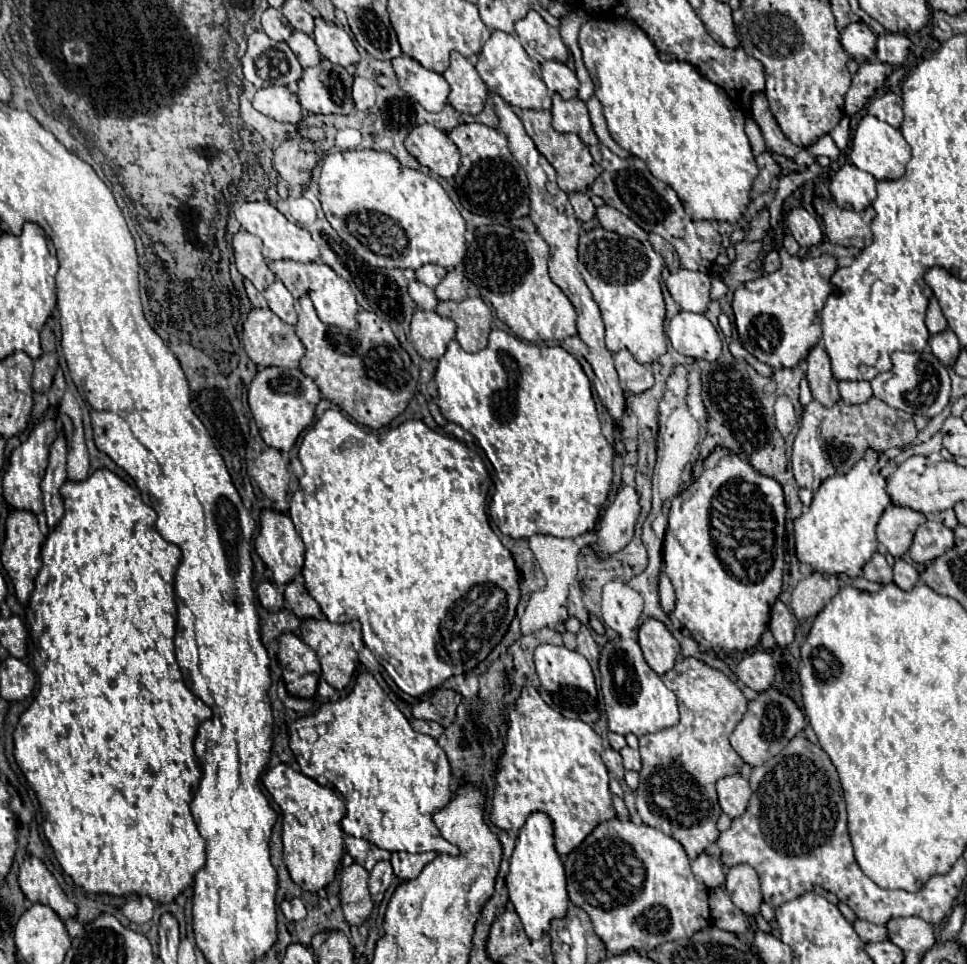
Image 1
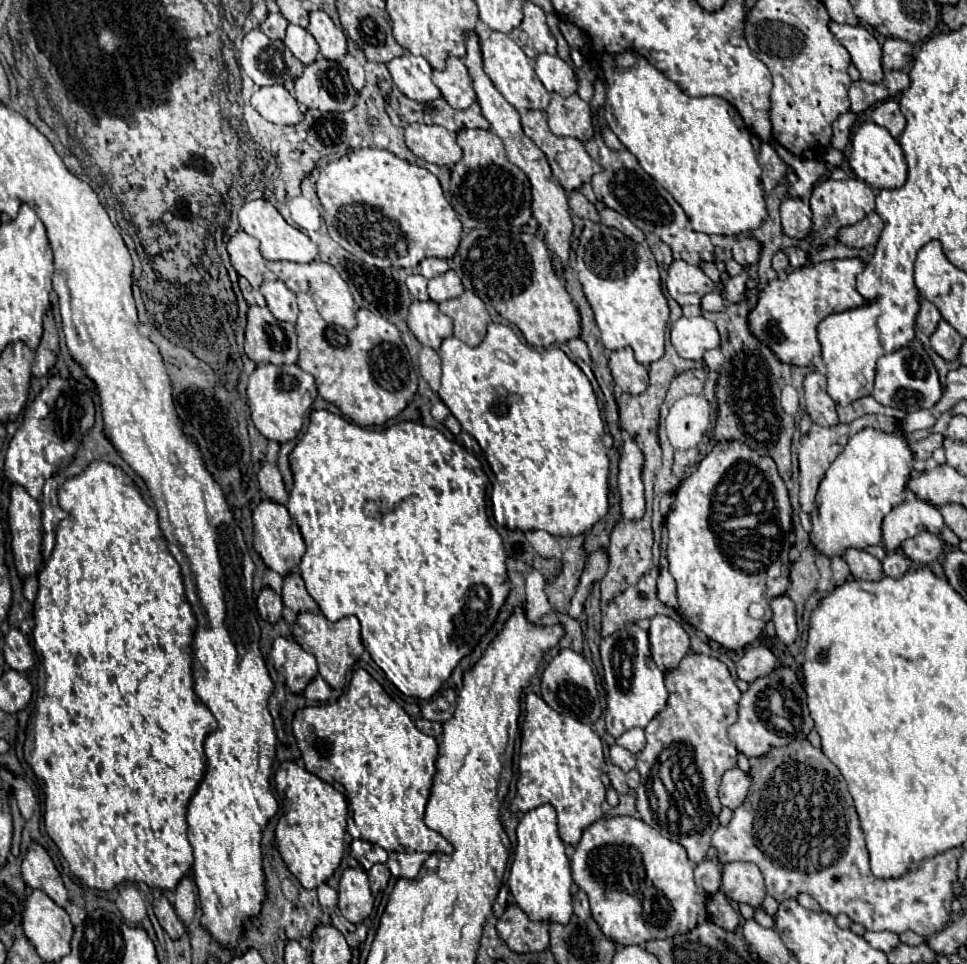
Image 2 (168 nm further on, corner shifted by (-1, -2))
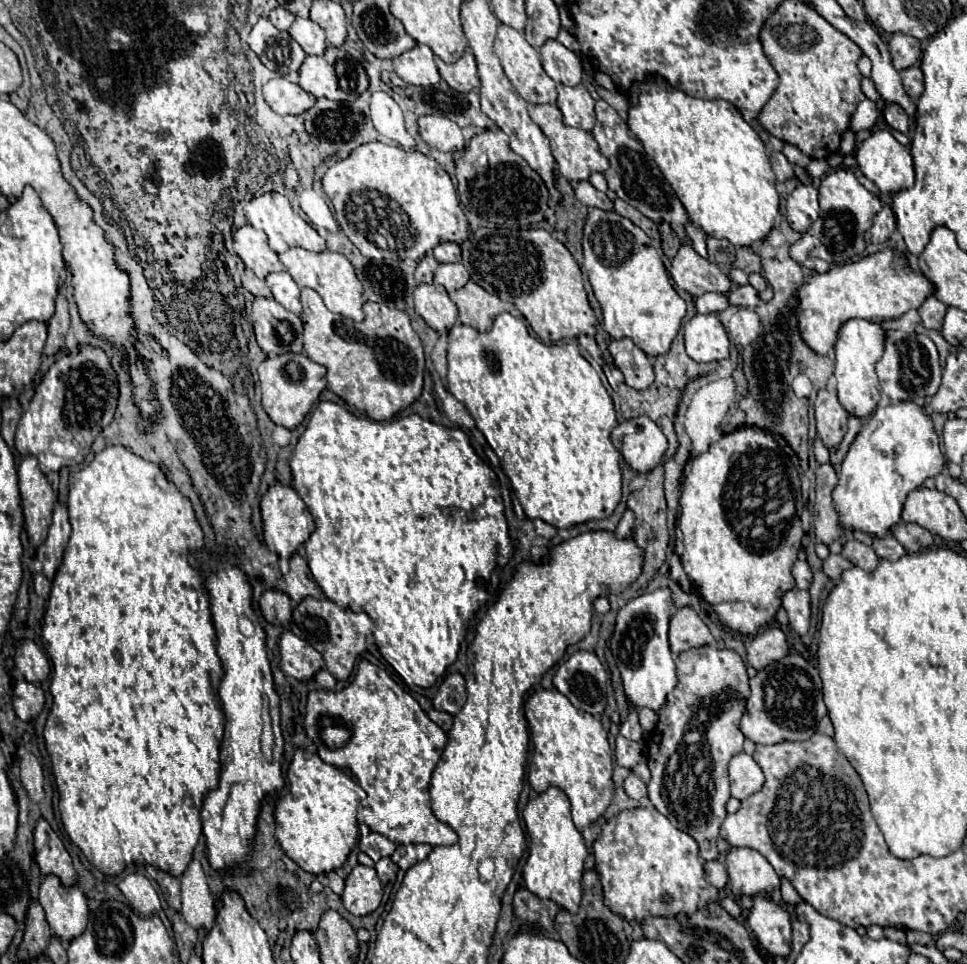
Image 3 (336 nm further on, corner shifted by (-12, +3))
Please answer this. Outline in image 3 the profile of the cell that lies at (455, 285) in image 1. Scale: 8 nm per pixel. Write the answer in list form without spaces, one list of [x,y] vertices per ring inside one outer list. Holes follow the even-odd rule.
[[[449,263],[449,265],[439,265],[435,271],[435,285],[443,285],[447,293],[461,289],[469,281],[467,269],[461,263]]]

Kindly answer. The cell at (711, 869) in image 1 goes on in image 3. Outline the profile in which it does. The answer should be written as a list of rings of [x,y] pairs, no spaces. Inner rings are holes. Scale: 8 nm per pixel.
[[[707,861],[705,875],[707,875],[707,881],[717,889],[723,889],[727,885],[727,869],[721,861]]]

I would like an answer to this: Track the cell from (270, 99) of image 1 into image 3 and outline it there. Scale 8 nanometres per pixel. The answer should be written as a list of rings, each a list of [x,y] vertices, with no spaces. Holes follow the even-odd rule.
[[[275,77],[263,85],[263,97],[279,115],[299,115],[313,107],[313,99],[299,85],[285,77]]]

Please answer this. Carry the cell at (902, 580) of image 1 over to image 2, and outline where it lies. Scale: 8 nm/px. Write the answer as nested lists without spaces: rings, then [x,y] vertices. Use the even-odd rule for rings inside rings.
[[[898,550],[896,552],[886,552],[886,558],[882,560],[882,568],[886,576],[900,578],[908,570],[908,558],[902,556]]]

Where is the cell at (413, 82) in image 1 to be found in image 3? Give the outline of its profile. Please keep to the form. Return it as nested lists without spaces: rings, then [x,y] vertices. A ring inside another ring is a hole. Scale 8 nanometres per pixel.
[[[417,45],[415,49],[405,51],[393,59],[395,73],[409,85],[431,87],[441,81],[441,75],[435,65],[435,55],[427,45]]]

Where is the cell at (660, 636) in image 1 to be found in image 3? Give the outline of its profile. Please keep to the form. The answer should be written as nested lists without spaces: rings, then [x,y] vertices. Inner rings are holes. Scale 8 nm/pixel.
[[[683,607],[673,611],[671,621],[669,621],[669,645],[673,657],[679,653],[693,649],[693,647],[703,647],[703,645],[713,645],[715,639],[707,625],[699,619],[699,615],[691,607]]]

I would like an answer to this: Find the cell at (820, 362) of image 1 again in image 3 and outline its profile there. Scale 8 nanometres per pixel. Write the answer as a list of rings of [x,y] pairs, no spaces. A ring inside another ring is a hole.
[[[825,387],[819,389],[815,399],[815,417],[817,417],[817,435],[823,439],[825,447],[839,445],[847,431],[849,413],[841,407],[835,393]]]

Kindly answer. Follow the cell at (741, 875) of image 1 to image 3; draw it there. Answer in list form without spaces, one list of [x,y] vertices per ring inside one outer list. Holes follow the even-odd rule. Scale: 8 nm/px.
[[[729,849],[727,853],[727,871],[729,871],[729,883],[731,883],[731,891],[735,897],[743,897],[743,895],[757,895],[757,893],[771,893],[773,889],[779,889],[781,881],[777,877],[777,873],[773,871],[773,867],[769,865],[769,861],[755,849]]]

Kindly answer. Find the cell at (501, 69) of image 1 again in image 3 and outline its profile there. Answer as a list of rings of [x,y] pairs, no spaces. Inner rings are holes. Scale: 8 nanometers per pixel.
[[[499,25],[497,37],[495,37],[495,53],[501,59],[501,65],[505,69],[505,75],[509,77],[509,81],[513,83],[513,87],[517,89],[517,93],[527,101],[527,103],[555,103],[557,101],[557,89],[553,79],[545,73],[543,65],[541,65],[541,55],[537,49],[533,49],[523,33],[519,33],[513,27],[507,25]]]

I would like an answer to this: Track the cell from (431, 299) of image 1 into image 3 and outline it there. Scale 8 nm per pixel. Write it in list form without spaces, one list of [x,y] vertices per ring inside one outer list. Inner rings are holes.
[[[425,257],[419,261],[417,269],[415,269],[415,279],[417,283],[433,283],[433,273],[435,273],[437,261],[433,257]]]

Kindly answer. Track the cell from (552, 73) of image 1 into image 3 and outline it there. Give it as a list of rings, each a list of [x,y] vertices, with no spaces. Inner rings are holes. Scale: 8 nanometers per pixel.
[[[549,39],[543,47],[541,47],[541,63],[545,73],[555,81],[555,83],[563,83],[569,87],[575,87],[581,83],[583,79],[583,67],[579,57],[563,47],[559,41]]]

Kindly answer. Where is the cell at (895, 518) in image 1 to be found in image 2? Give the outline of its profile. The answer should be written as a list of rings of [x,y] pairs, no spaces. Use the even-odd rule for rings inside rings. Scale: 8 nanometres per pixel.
[[[910,496],[908,500],[892,508],[892,512],[884,518],[884,546],[888,550],[896,550],[906,538],[912,538],[922,530],[940,536],[942,528],[944,518],[940,510],[926,500]]]

